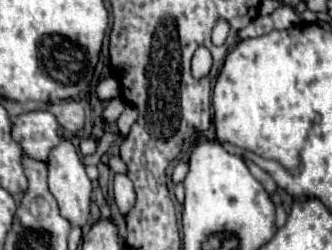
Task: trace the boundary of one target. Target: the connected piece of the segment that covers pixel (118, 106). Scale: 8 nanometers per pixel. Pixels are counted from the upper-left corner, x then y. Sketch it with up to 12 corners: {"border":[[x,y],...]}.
{"border":[[121,97],[111,99],[101,113],[103,123],[115,123],[125,109]]}

